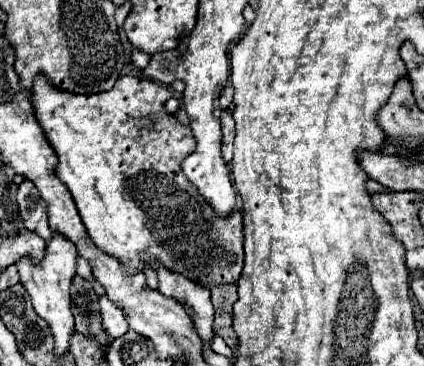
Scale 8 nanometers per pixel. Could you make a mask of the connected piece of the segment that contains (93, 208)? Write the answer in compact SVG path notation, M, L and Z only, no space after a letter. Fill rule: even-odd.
M37 73L37 77L33 79L33 87L29 91L29 101L31 105L35 107L35 117L39 121L39 125L43 127L43 133L47 137L47 141L51 143L51 147L55 149L57 153L57 167L55 167L55 173L57 177L69 187L75 203L77 203L77 209L79 209L79 215L85 223L85 229L89 233L89 237L93 239L93 243L121 259L125 265L127 265L127 273L133 273L133 271L141 271L141 263L153 263L153 261L159 261L163 263L167 269L171 271L181 271L181 275L201 283L201 285L215 285L215 283L235 283L241 275L241 269L243 269L243 223L241 223L241 215L239 211L235 209L233 217L229 217L229 225L225 225L225 221L221 221L221 217L215 217L215 213L209 209L209 205L205 205L205 201L201 201L201 195L197 193L197 189L193 189L193 185L189 185L189 181L185 181L185 175L181 173L181 161L193 153L195 149L195 139L193 139L193 133L189 127L181 125L173 115L167 115L163 105L165 101L173 97L173 89L169 85L161 85L161 83L155 83L155 81L149 81L149 79L141 79L141 77L119 77L115 87L109 89L109 91L103 91L103 93L93 93L93 95L79 95L79 93L69 93L69 91L63 91L63 89L57 89L55 85L49 85L47 77L43 77L41 73Z

